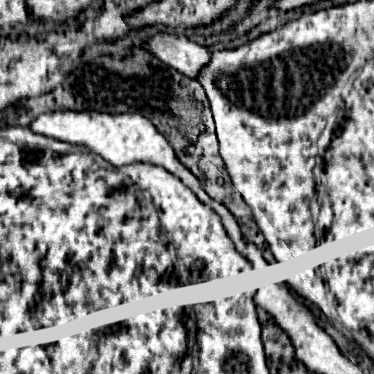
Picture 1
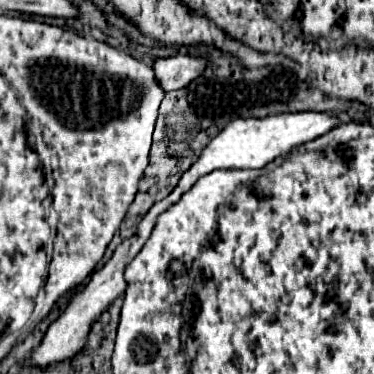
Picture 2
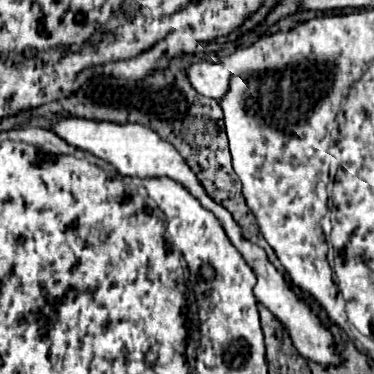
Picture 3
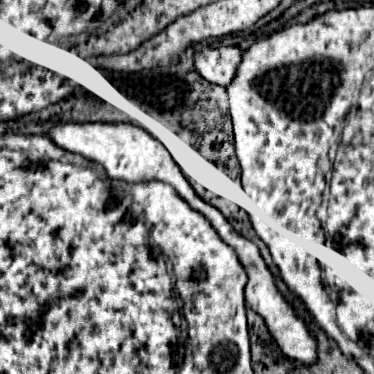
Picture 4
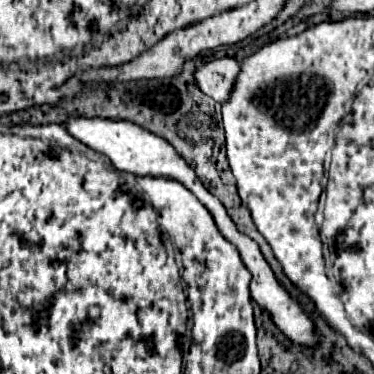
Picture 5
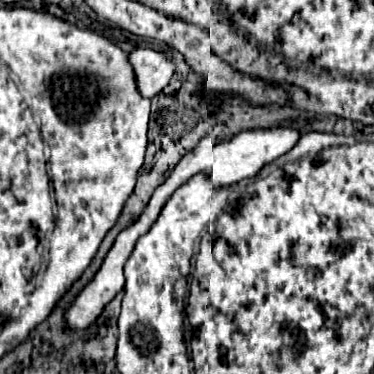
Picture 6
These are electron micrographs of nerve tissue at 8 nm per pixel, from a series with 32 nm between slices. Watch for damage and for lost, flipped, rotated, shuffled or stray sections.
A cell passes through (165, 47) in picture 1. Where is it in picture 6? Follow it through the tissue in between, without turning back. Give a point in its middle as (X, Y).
(153, 71)

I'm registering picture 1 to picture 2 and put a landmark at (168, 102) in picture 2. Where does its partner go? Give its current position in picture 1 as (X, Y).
(199, 91)

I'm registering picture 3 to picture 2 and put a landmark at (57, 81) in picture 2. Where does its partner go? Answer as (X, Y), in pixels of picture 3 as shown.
(310, 76)

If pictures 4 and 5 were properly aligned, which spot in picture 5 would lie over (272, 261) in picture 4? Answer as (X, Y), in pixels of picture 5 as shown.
(274, 258)

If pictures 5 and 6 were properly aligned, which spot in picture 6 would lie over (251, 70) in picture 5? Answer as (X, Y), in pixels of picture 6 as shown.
(123, 62)

